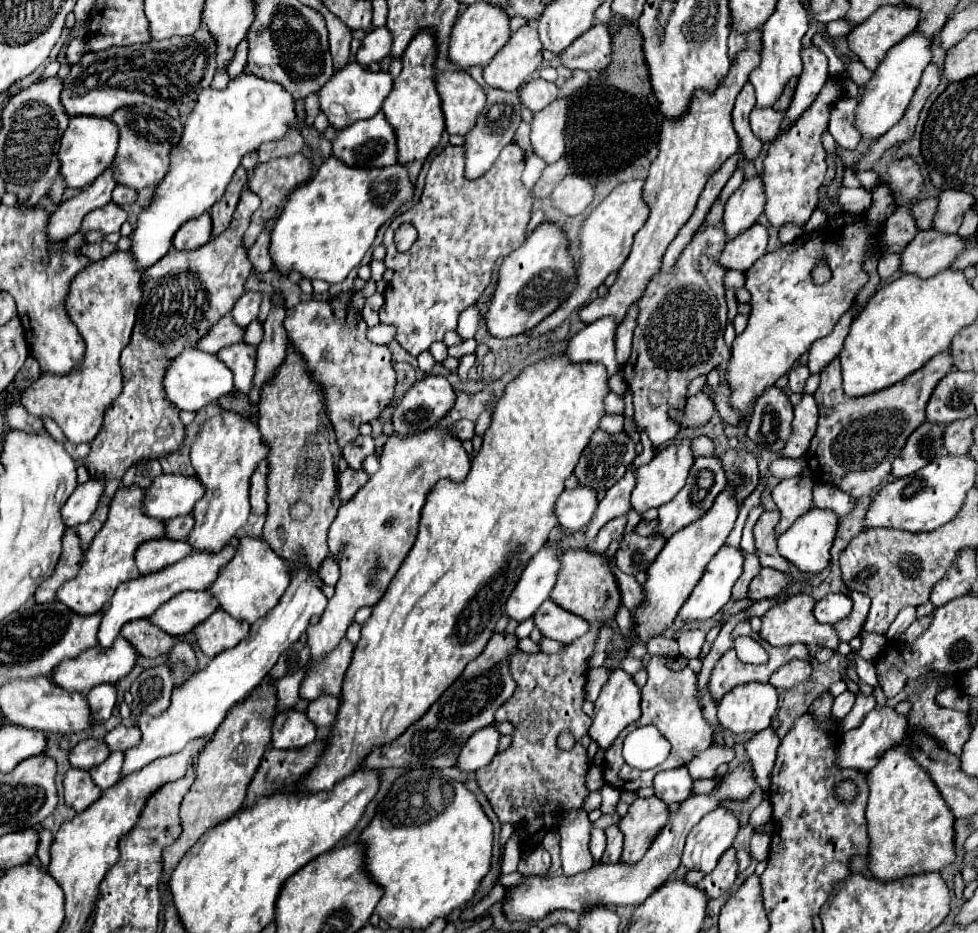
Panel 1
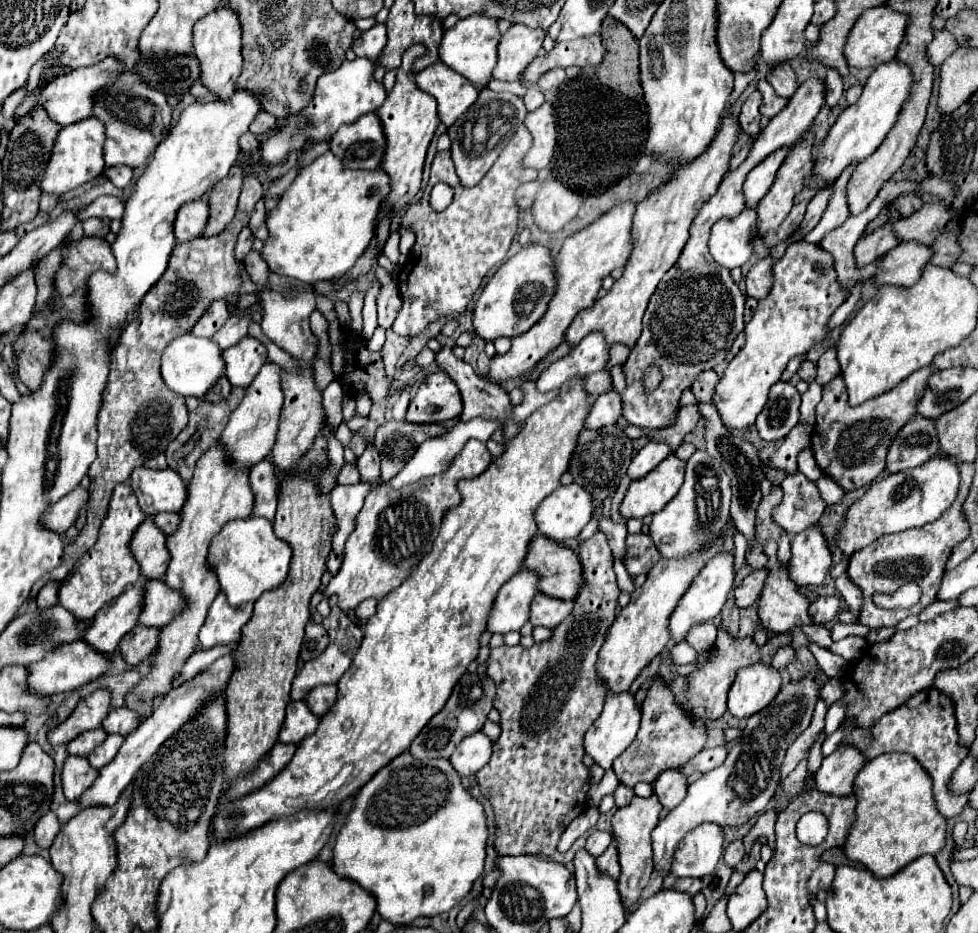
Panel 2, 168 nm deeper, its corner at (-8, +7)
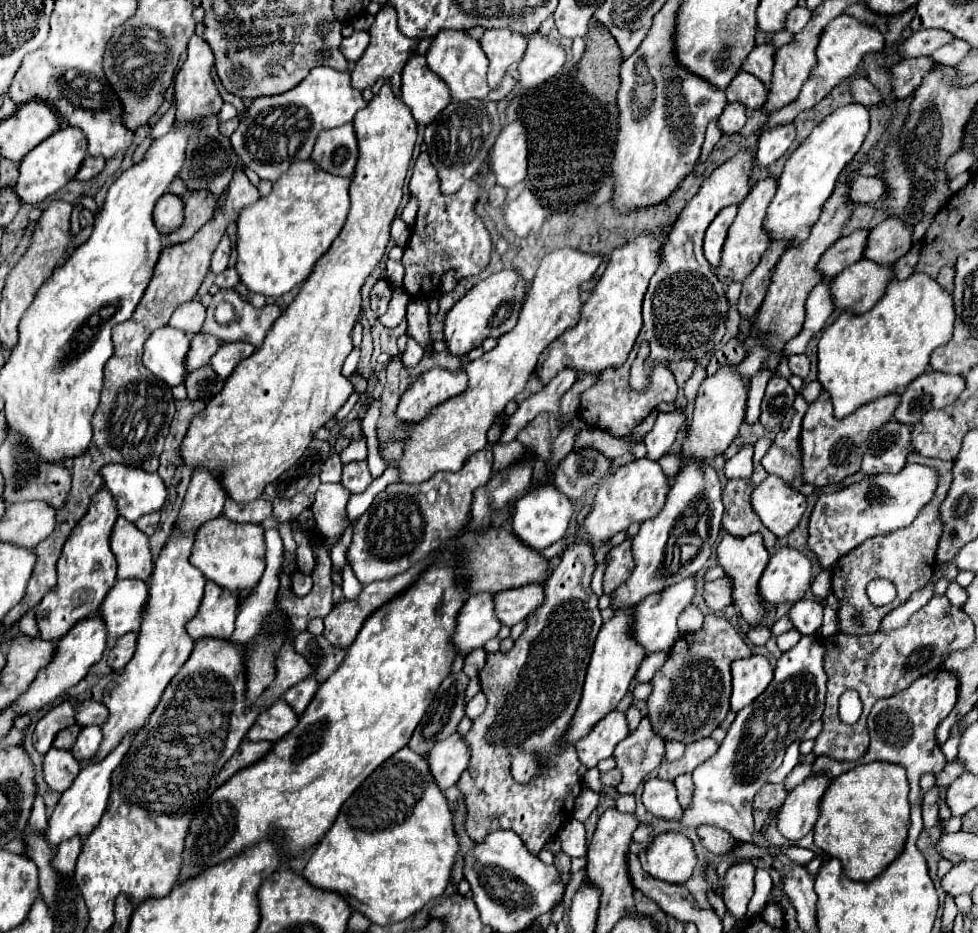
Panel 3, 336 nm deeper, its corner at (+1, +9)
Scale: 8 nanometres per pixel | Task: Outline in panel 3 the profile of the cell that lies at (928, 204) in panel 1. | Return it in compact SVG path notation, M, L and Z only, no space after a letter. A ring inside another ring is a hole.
M857 175L857 181L853 181L849 195L855 203L881 203L881 199L887 195L887 189L885 183L877 177Z

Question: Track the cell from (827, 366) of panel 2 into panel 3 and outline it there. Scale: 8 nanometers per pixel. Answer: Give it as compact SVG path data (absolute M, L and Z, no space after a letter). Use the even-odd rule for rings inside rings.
M817 379L805 383L805 387L803 387L803 391L801 391L801 395L807 399L807 403L815 401L815 399L819 397L819 393L821 393L821 383L819 383Z

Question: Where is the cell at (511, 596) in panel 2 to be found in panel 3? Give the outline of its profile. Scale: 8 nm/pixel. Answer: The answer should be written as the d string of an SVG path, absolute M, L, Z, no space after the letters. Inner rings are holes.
M493 593L469 595L457 617L453 645L461 653L469 653L485 645L489 639L497 637L499 629L501 629L501 621L497 621L495 615Z

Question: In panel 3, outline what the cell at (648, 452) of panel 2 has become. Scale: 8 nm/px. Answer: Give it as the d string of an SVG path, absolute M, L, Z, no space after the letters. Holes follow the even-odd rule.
M677 409L675 413L661 413L655 421L655 427L643 439L647 447L647 459L657 461L663 455L667 455L683 423L685 423L685 413L681 409Z

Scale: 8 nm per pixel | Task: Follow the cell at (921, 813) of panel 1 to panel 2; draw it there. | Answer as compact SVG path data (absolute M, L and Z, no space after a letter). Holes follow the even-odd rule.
M890 753L890 755L880 755L878 759L866 763L856 775L852 791L856 797L856 819L848 831L842 849L848 859L862 863L874 877L878 879L890 877L898 873L902 867L906 867L906 863L922 855L934 855L944 847L946 819L942 819L942 815L938 815L934 807L930 775L926 775L924 767L918 765L918 761L912 755Z

